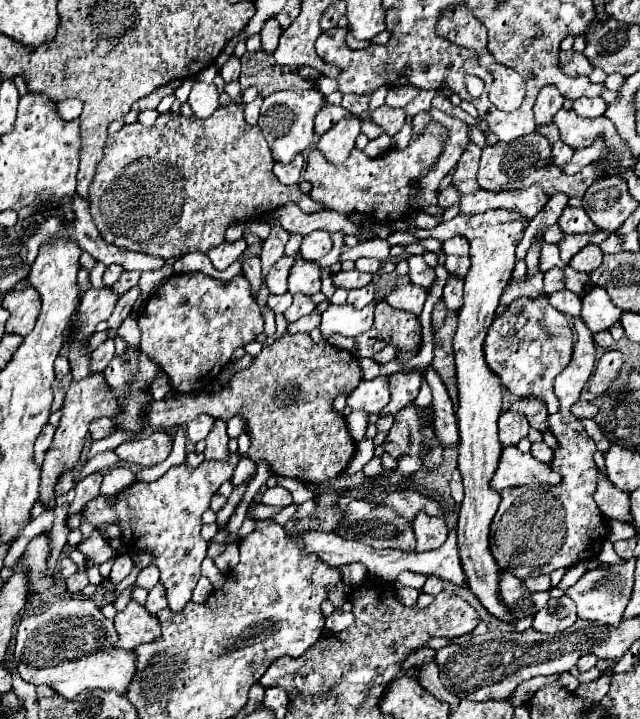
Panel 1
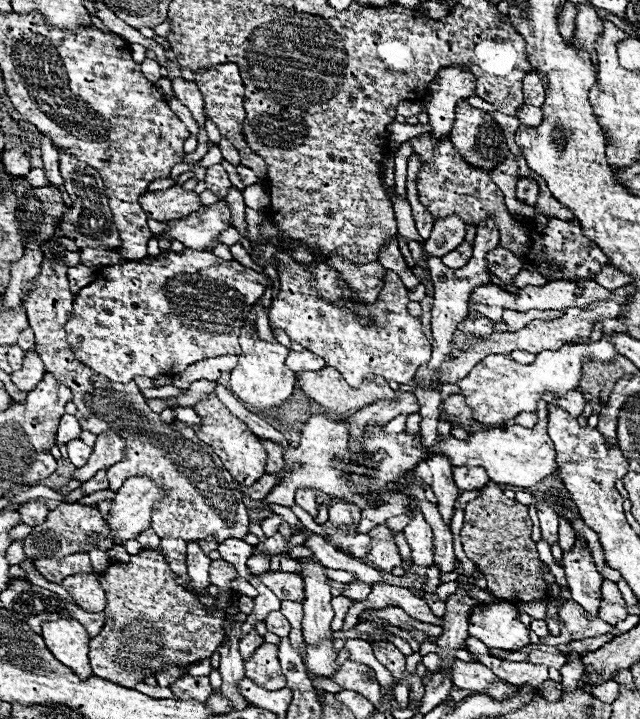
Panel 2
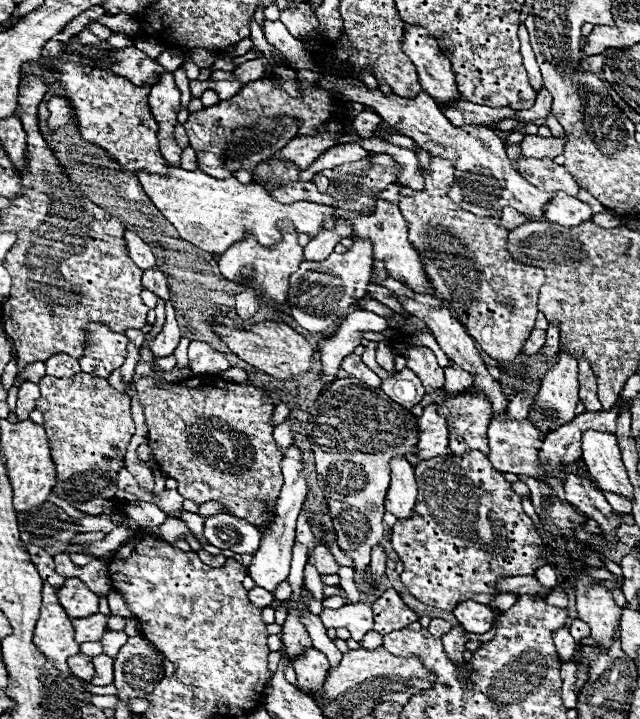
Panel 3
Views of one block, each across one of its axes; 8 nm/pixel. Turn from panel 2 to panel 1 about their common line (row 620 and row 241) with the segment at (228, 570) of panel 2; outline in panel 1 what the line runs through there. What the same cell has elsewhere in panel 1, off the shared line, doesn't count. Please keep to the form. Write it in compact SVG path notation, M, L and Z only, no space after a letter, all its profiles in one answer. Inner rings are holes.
M220 106L214 116L206 120L166 112L158 116L154 126L142 126L140 122L126 124L120 132L108 136L104 156L90 184L90 212L100 236L108 244L168 260L188 252L208 254L208 250L222 244L224 232L232 222L254 220L288 202L298 204L306 214L326 210L326 206L300 192L298 184L280 184L278 178L274 178L272 164L274 158L260 128L246 124L242 106Z

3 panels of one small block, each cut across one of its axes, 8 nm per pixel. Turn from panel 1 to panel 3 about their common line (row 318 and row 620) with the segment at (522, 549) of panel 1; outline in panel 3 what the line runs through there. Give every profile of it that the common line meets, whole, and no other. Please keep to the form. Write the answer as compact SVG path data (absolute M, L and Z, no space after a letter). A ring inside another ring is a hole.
M574 618L574 620L570 622L570 634L574 636L574 640L578 640L578 638L586 638L586 636L590 636L590 628L586 626L586 622Z

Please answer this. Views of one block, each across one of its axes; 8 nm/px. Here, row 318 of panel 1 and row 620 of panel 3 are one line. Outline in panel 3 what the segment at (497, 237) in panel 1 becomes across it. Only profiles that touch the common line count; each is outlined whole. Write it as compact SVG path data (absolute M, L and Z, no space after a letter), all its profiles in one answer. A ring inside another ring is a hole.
M464 600L454 608L454 616L458 618L458 622L462 624L462 628L466 632L472 634L484 634L492 628L496 614L492 612L490 606L486 604L478 604L474 600Z

